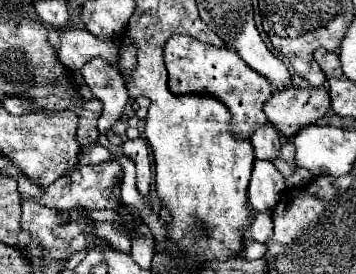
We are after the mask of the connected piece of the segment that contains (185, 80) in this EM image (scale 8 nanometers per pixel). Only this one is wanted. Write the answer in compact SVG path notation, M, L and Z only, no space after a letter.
M174 35L164 47L164 63L168 69L168 87L174 95L212 95L230 109L236 139L250 139L258 127L266 125L262 107L272 95L270 83L254 73L234 49L214 47L188 35Z

